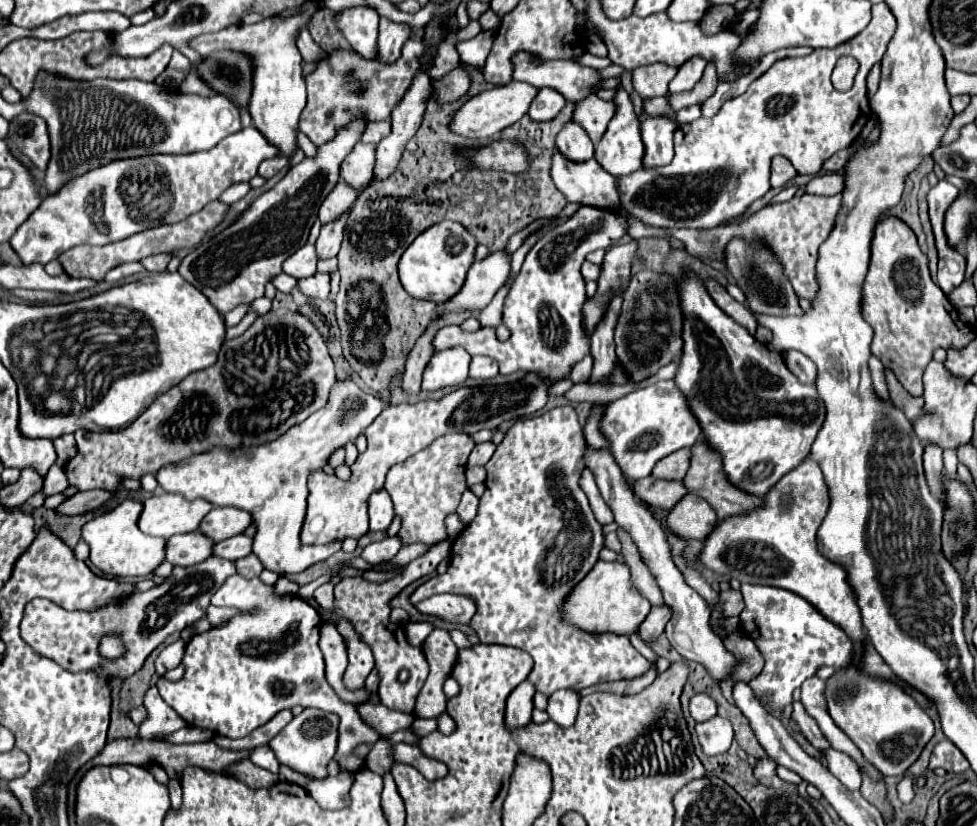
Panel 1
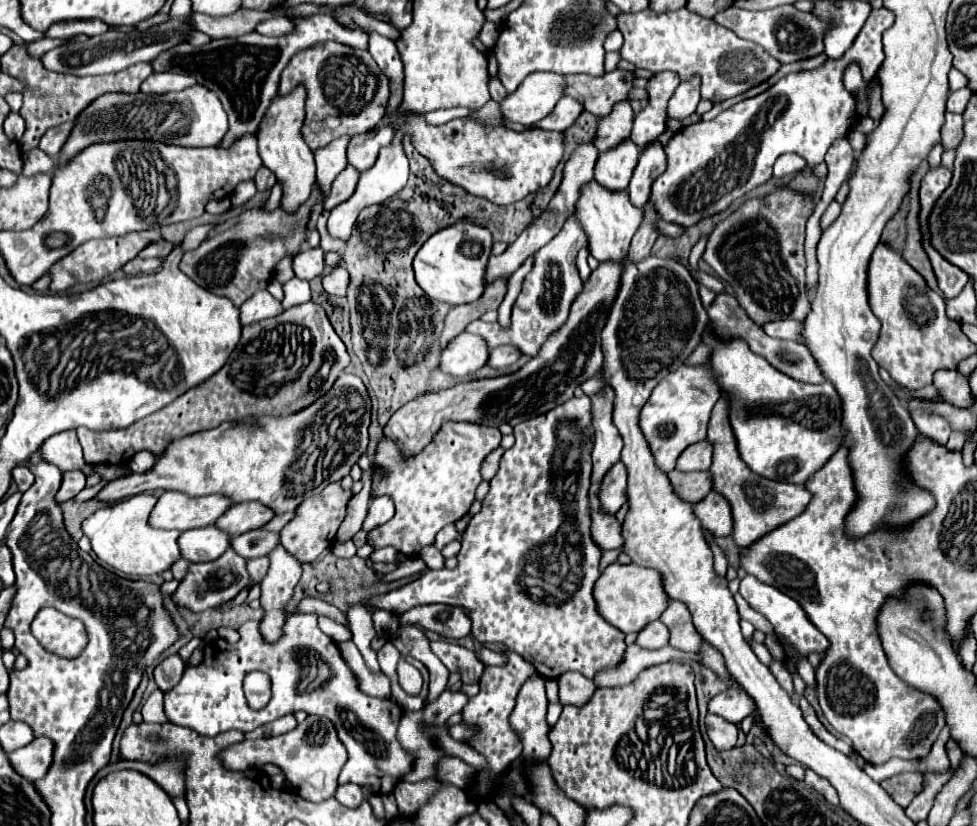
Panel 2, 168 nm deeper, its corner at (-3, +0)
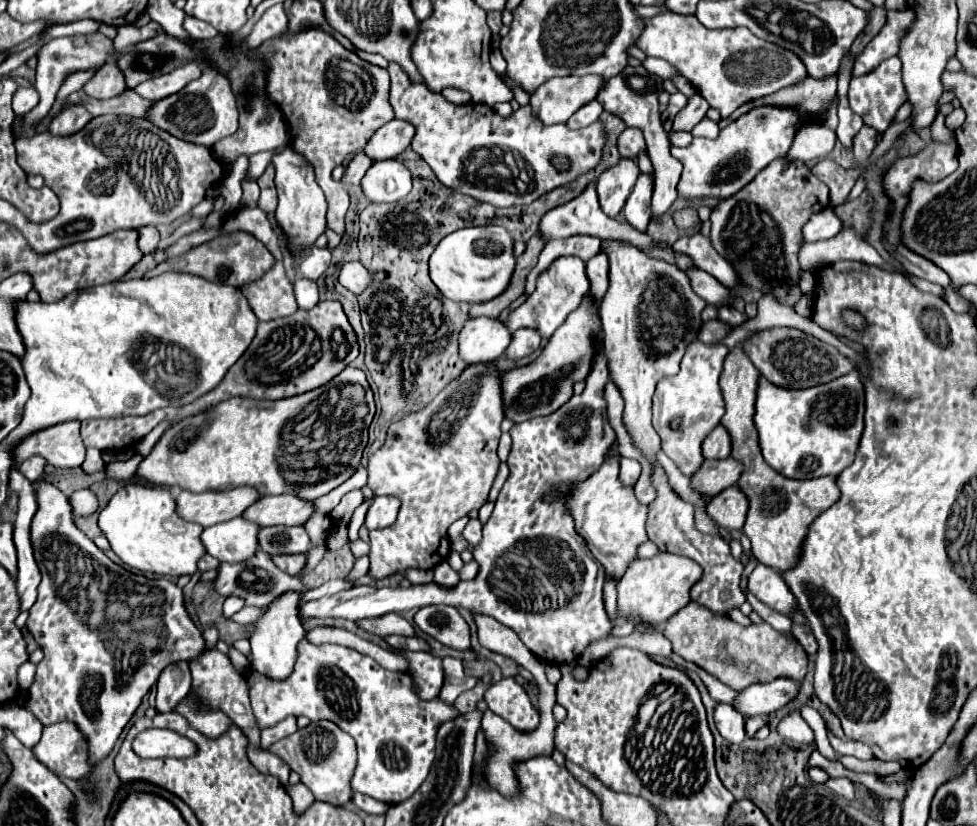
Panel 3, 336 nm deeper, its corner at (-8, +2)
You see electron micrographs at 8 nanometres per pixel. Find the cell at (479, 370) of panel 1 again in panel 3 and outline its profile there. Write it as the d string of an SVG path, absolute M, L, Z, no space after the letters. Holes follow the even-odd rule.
M523 329L523 331L515 331L511 345L505 351L505 357L509 359L521 359L525 355L531 355L541 343L541 335L537 331L531 329Z

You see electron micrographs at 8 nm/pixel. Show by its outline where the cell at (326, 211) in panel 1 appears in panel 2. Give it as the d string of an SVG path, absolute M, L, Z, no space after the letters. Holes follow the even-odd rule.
M346 167L332 183L332 189L324 201L324 211L330 211L334 209L336 205L344 203L346 199L350 199L350 195L354 193L356 189L356 183L358 183L358 171L354 167Z

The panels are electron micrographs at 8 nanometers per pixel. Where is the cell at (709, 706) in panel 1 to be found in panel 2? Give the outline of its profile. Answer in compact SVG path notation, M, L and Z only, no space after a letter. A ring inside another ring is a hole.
M726 689L724 693L708 701L708 713L720 715L730 723L740 723L744 717L752 715L754 711L756 711L754 699L750 699L746 693L736 689Z

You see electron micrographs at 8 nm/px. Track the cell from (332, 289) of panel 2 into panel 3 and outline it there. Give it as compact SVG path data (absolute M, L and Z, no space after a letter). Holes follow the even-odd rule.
M353 261L353 263L347 263L343 265L341 269L341 275L339 275L339 283L349 289L351 293L359 295L363 293L371 283L379 281L379 279L385 279L387 275L383 275L383 271L379 273L373 273L373 271L367 271L367 267L363 267L359 261Z

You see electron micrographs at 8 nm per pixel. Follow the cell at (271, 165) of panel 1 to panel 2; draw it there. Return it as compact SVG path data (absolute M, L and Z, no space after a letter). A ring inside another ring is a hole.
M260 167L258 173L256 173L256 177L254 177L254 183L256 183L258 191L264 191L264 189L270 189L276 183L276 177L274 177L274 173L270 169Z

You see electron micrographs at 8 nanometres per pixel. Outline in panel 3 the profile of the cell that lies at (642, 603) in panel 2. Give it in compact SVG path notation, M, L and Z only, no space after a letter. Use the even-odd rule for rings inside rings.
M659 553L651 559L635 559L617 583L619 615L633 625L637 625L639 621L663 625L671 615L675 615L691 601L689 591L701 579L701 575L703 569L693 559L685 559L681 555Z

